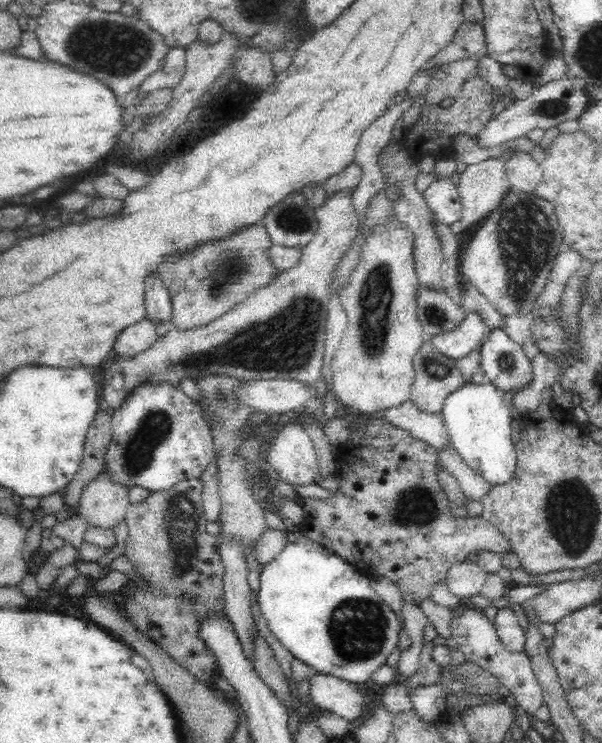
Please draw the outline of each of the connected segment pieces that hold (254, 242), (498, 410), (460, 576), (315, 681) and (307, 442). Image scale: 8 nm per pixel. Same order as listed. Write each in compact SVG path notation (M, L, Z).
M258 219L254 226L238 230L238 234L224 240L206 242L195 248L194 252L186 250L184 257L174 254L172 260L160 262L157 272L170 293L170 322L173 328L183 331L212 324L250 298L255 291L278 282L282 272L270 261L270 246L271 238L264 221Z
M489 381L465 384L446 396L440 413L451 444L464 462L484 477L490 486L506 484L516 468L516 451L510 439L512 417L503 391L496 389Z
M472 559L455 564L447 572L447 587L458 598L476 596L482 590L489 572Z
M316 674L310 679L310 698L316 706L328 710L346 720L348 723L355 722L364 714L364 697L354 688L353 683L336 678L327 674Z
M300 424L284 427L273 438L263 460L269 471L292 484L312 484L318 473L314 443Z

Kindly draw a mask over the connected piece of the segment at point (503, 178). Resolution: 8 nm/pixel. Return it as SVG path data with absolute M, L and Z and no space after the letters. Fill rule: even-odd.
M500 155L489 157L486 160L466 167L465 171L460 175L459 183L457 184L462 201L461 217L458 221L460 228L468 230L468 228L478 226L490 212L494 212L501 206L503 198L510 191L506 172L507 167L506 160L500 158Z

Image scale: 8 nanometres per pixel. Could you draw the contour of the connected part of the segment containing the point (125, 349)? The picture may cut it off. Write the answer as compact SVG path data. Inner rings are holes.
M143 319L120 332L113 344L113 350L116 350L117 356L120 357L135 357L148 350L156 341L154 325Z

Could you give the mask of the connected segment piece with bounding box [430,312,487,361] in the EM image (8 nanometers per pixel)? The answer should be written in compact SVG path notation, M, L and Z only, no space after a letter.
M472 312L465 316L455 330L442 332L430 339L435 348L444 356L457 361L470 354L475 348L478 350L485 331L487 331L487 327L480 315Z

